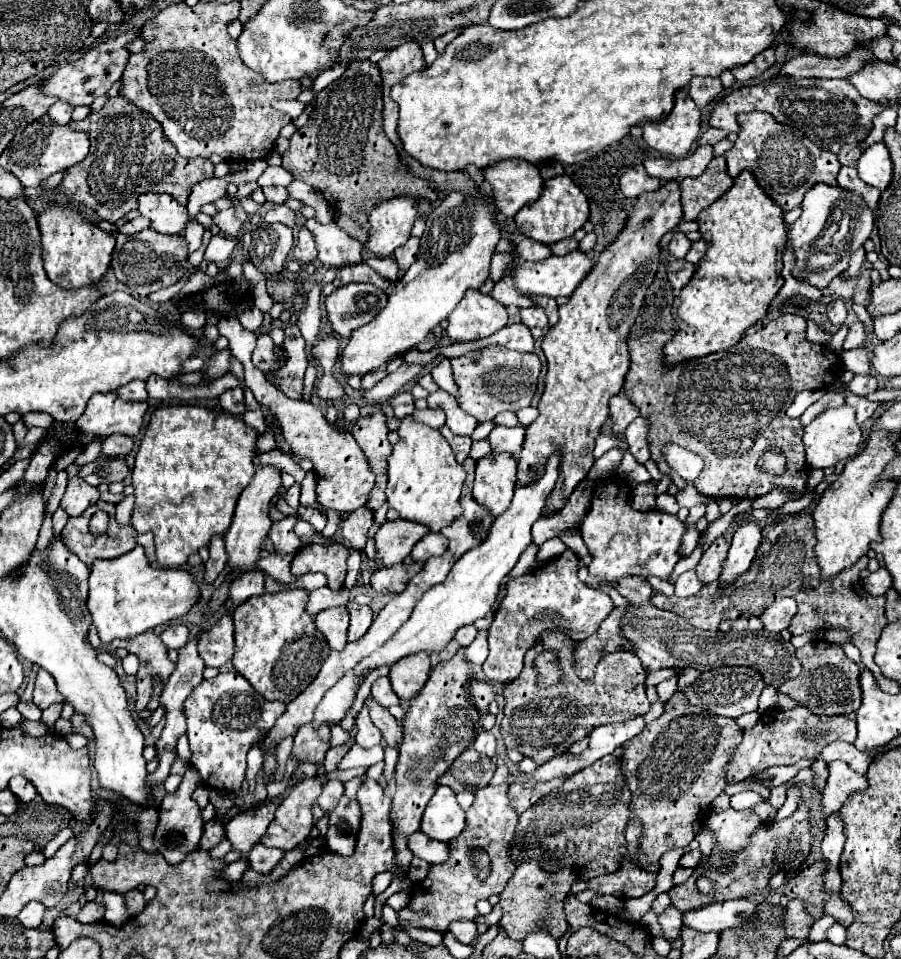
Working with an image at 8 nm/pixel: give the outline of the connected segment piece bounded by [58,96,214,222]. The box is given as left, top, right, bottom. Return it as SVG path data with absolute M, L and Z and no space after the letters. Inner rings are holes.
M124 96L110 98L102 110L92 112L82 122L70 122L74 130L90 134L90 154L80 164L72 166L60 184L60 194L80 210L92 210L100 220L118 222L130 210L136 210L140 194L166 192L174 196L182 206L190 196L190 188L214 176L214 164L208 158L188 160L178 156L176 148L164 138L162 126L156 120L124 100ZM174 158L174 168L166 170L164 162Z

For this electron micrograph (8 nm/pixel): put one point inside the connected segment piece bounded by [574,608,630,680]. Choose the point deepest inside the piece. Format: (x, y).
(587, 654)

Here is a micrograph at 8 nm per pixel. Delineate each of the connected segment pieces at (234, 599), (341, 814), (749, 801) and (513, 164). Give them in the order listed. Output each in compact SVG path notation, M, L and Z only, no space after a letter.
M260 570L246 572L232 582L230 600L224 606L234 608L236 604L242 604L244 600L248 600L252 596L260 596L262 592L264 592L264 572L260 572Z
M342 796L332 812L328 812L326 846L330 852L350 856L354 852L360 828L360 806L354 798Z
M748 790L748 792L740 792L740 794L732 796L730 806L732 806L734 810L750 810L750 808L752 808L754 804L758 804L758 802L760 802L760 796L758 796L756 792Z
M502 160L482 170L484 180L492 188L492 198L500 214L512 218L518 210L538 200L544 180L536 166L524 160Z

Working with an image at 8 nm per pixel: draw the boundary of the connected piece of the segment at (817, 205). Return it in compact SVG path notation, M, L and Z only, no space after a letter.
M816 184L802 202L800 218L788 226L786 246L794 252L796 264L792 276L800 282L808 282L818 290L828 288L832 278L848 268L850 254L870 238L874 226L874 212L864 204L864 200L842 188L828 184Z

